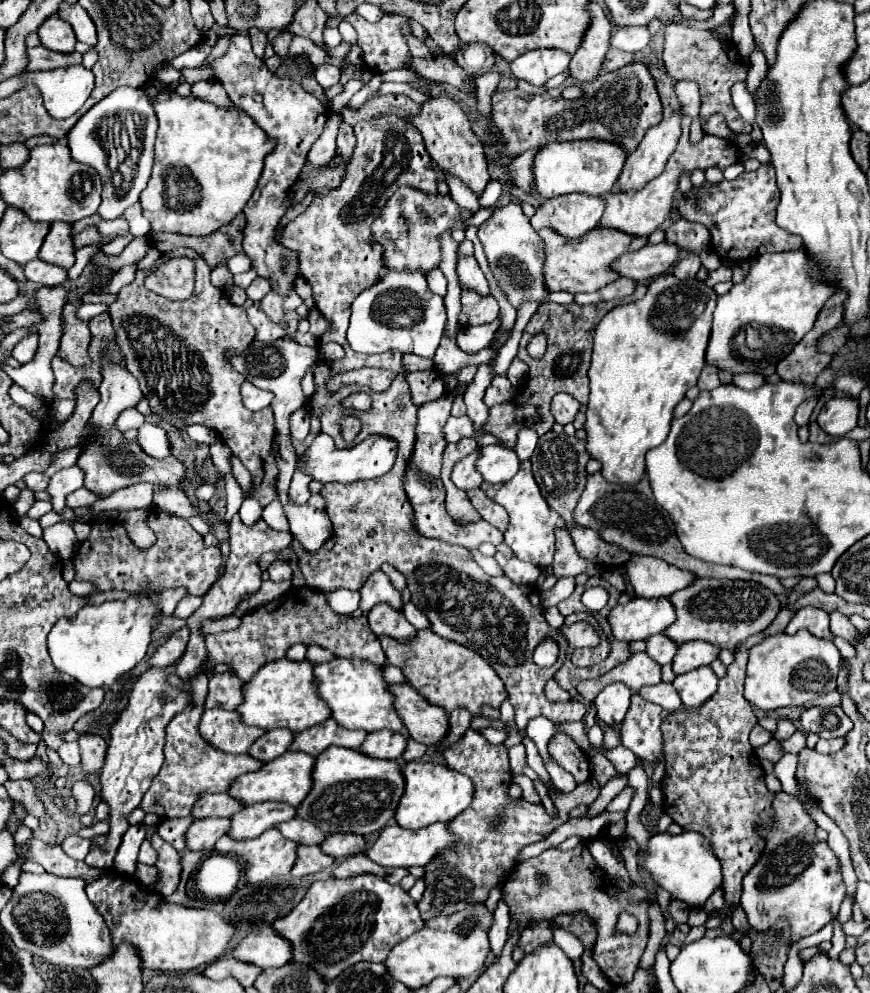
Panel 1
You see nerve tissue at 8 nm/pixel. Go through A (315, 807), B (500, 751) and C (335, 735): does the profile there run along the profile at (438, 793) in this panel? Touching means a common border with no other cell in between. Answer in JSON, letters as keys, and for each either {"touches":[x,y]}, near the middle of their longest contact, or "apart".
{"A":{"touches":[403,792]},"B":{"touches":[473,788]},"C":"apart"}

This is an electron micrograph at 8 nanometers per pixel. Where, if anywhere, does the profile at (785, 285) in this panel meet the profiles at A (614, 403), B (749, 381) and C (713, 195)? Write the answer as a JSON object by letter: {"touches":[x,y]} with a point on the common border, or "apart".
{"A":{"touches":[710,330]},"B":{"touches":[743,372]},"C":{"touches":[776,252]}}

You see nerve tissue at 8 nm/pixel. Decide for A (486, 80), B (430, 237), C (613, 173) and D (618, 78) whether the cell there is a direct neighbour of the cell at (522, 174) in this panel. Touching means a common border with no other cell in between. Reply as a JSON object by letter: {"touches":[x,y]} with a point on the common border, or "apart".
{"A":"apart","B":"apart","C":{"touches":[534,165]},"D":{"touches":[528,149]}}

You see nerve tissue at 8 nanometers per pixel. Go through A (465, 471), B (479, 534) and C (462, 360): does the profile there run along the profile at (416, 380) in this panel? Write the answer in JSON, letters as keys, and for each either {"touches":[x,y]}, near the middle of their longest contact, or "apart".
{"A":"apart","B":{"touches":[433,400]},"C":{"touches":[440,370]}}

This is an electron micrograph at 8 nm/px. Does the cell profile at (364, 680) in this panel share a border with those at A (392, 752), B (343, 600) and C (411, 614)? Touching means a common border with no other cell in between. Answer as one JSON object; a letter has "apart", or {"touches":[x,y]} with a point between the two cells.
{"A":{"touches":[386,728]},"B":"apart","C":"apart"}

